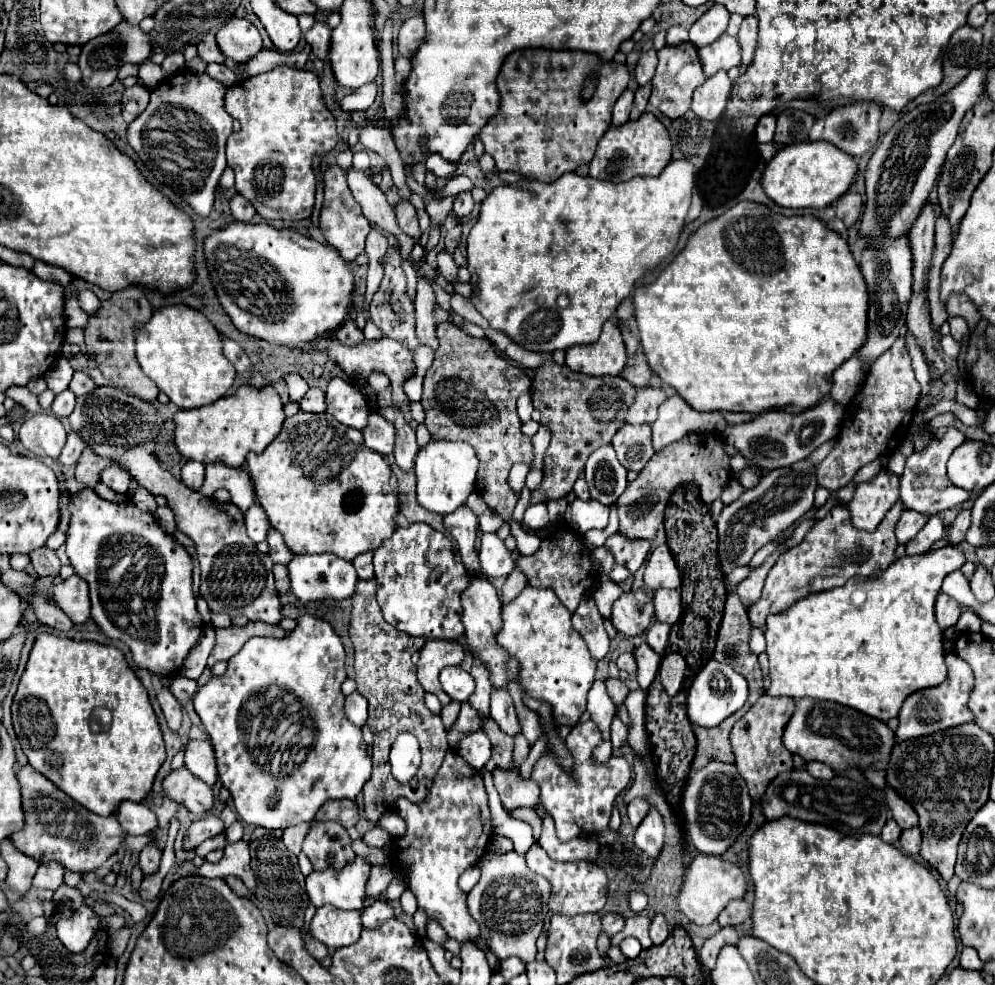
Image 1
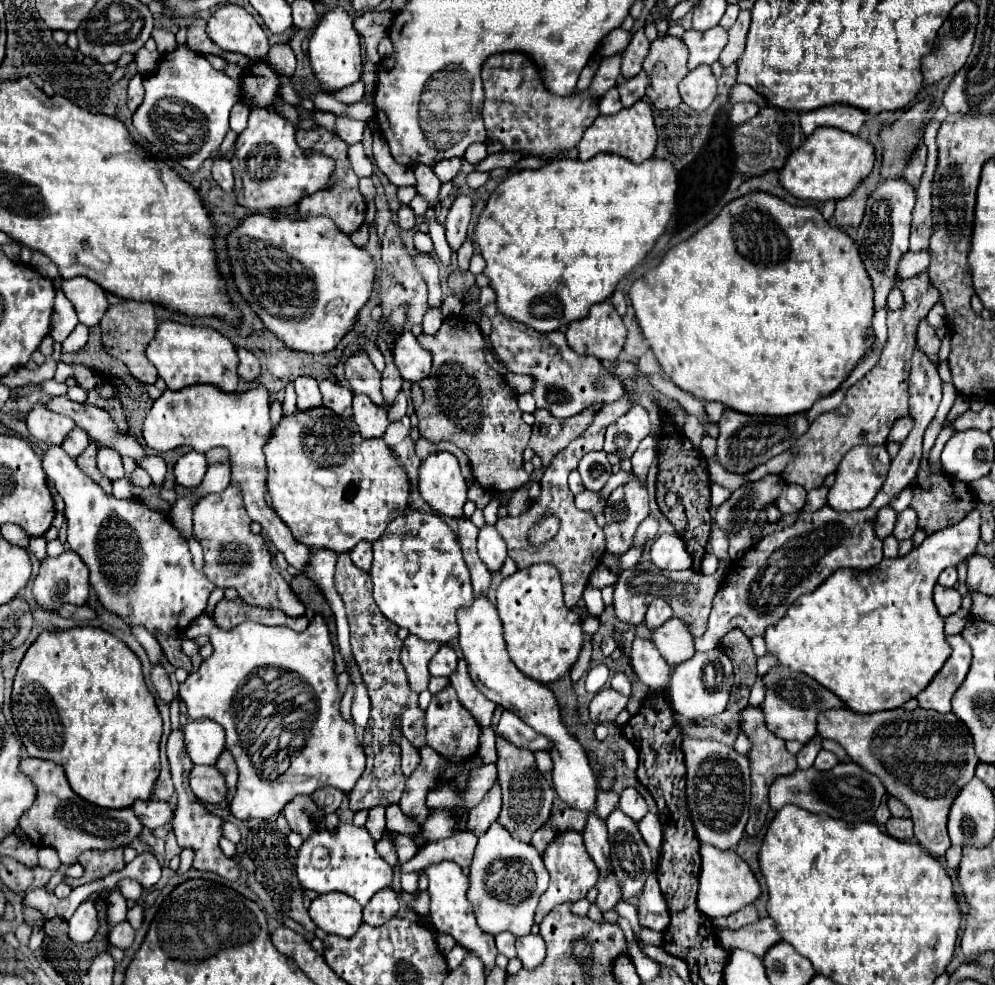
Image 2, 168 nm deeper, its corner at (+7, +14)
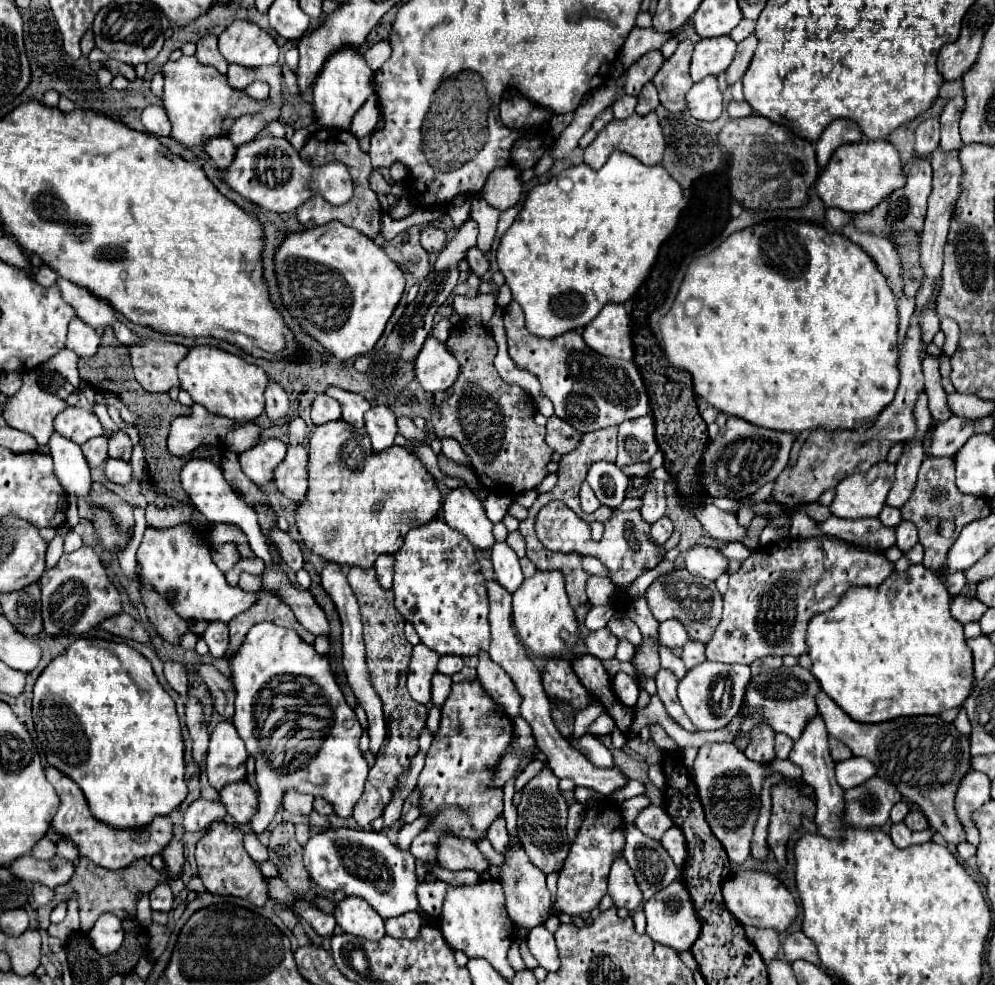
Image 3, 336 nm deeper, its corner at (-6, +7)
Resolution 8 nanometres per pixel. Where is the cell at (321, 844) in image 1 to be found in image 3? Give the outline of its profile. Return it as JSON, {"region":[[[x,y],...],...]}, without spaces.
{"region":[[[287,791],[285,793],[285,811],[295,815],[295,817],[303,817],[309,819],[311,811],[313,811],[313,795],[301,795],[297,791]]]}

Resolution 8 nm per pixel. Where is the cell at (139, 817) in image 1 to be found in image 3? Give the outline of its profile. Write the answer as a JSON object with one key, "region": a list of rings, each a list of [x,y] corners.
{"region":[[[197,799],[193,801],[181,815],[181,827],[183,831],[205,831],[213,819],[223,819],[225,807],[221,807],[221,801],[207,801]]]}

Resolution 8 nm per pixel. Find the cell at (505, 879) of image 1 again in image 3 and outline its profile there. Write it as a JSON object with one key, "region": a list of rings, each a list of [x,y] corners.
{"region":[[[509,841],[509,847],[505,849],[503,857],[505,857],[505,863],[499,865],[499,883],[501,883],[503,895],[505,895],[507,917],[511,919],[511,923],[517,929],[525,929],[525,931],[545,925],[545,921],[549,917],[549,909],[551,909],[551,893],[545,885],[545,873],[529,861],[529,857],[519,841]]]}

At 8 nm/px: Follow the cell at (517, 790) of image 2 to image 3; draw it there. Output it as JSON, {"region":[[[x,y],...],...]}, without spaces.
{"region":[[[545,765],[521,791],[521,803],[517,807],[517,833],[521,837],[521,843],[531,859],[533,865],[541,867],[541,871],[551,873],[555,869],[563,867],[563,861],[567,857],[567,837],[565,837],[565,823],[567,823],[567,803],[561,797],[561,791],[557,787],[559,779],[553,775],[553,771]]]}

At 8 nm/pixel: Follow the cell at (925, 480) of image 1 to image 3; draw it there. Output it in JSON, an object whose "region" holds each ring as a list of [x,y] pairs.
{"region":[[[885,505],[883,511],[881,511],[881,515],[879,515],[879,519],[881,519],[881,523],[885,523],[889,527],[897,527],[903,521],[901,509],[899,507],[891,507],[891,505]]]}

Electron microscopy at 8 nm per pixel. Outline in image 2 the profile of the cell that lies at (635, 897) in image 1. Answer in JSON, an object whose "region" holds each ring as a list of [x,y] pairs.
{"region":[[[616,808],[608,816],[606,826],[608,826],[608,834],[610,834],[610,846],[612,846],[612,866],[614,866],[616,880],[622,888],[622,898],[624,900],[634,898],[636,894],[642,892],[646,878],[650,874],[654,874],[654,870],[656,870],[652,856],[650,856],[650,848],[644,844],[644,838],[640,836],[638,826],[624,812],[620,812],[620,808]]]}

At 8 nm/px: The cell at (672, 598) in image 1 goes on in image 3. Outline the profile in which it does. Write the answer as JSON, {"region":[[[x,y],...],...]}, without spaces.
{"region":[[[667,619],[659,627],[659,639],[665,647],[681,647],[689,639],[689,635],[685,627],[677,623],[677,619]]]}

